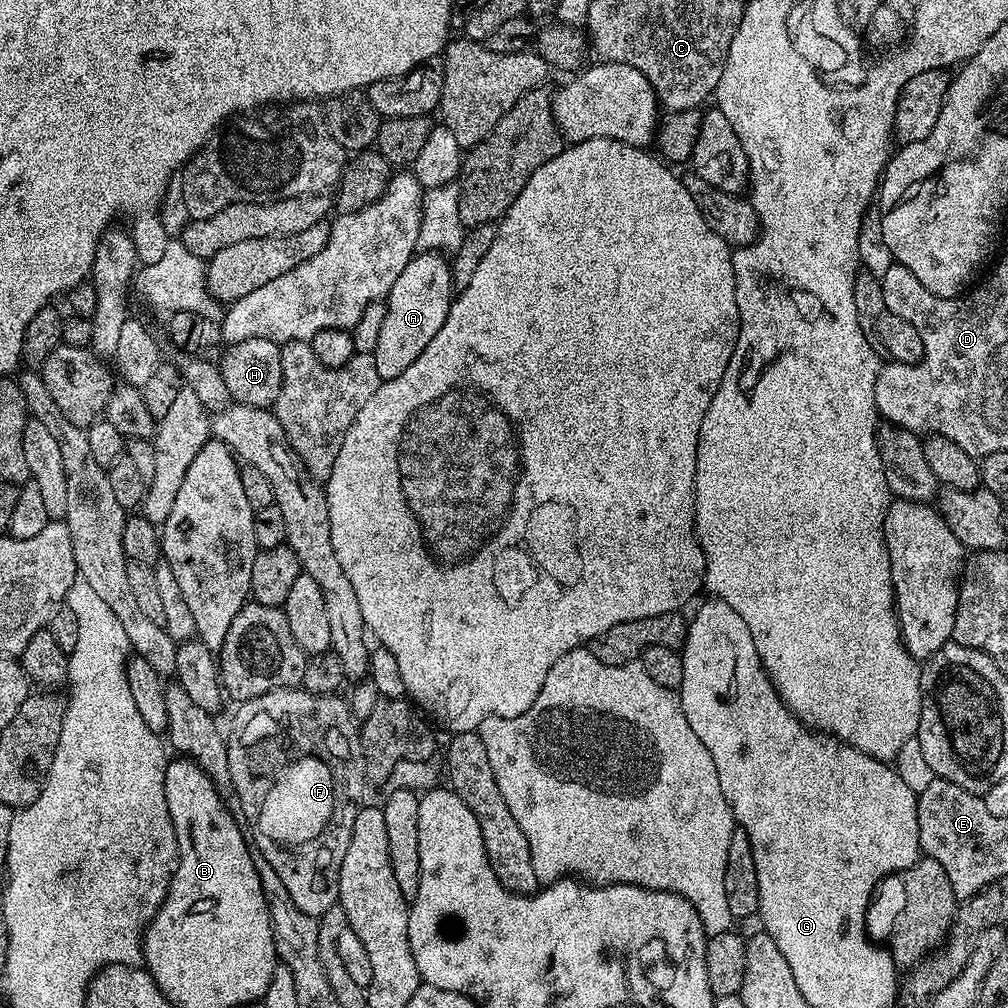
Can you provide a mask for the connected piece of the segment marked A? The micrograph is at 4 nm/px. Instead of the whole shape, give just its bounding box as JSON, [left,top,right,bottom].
[374,251,454,381]

